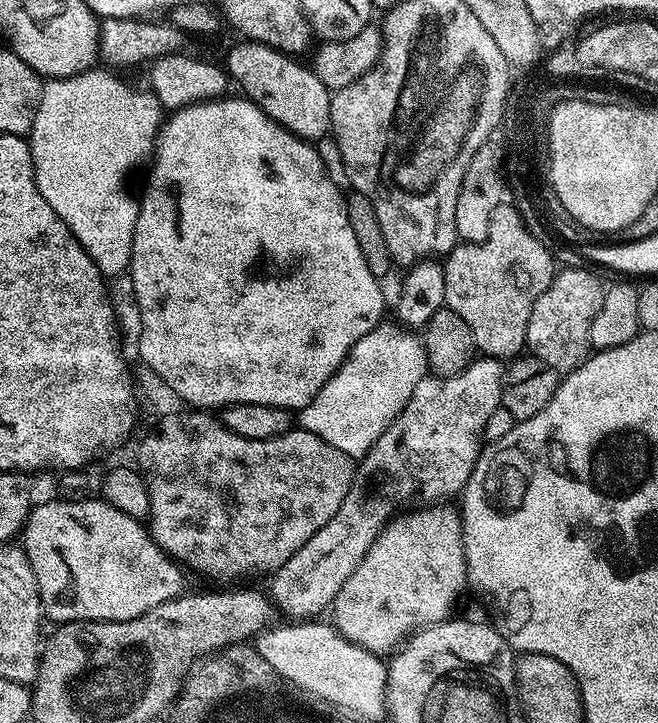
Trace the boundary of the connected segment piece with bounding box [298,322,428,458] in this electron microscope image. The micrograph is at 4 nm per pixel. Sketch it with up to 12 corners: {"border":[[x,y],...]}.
{"border":[[382,322],[299,409],[362,458],[428,374],[423,341]]}

